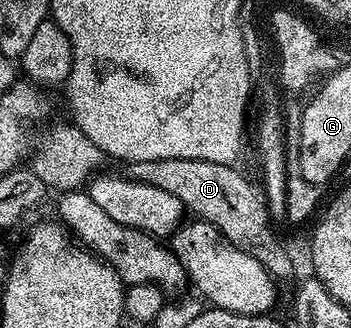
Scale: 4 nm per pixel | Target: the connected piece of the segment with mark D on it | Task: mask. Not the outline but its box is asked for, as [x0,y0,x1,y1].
[123,158,292,282]

